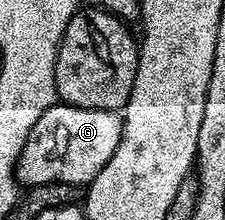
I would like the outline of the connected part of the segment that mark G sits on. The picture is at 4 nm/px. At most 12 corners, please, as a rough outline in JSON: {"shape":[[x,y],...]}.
{"shape":[[57,102],[16,159],[21,185],[87,186],[124,120]]}

